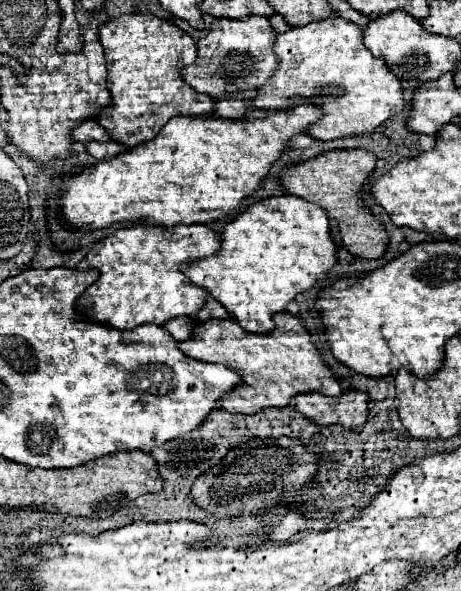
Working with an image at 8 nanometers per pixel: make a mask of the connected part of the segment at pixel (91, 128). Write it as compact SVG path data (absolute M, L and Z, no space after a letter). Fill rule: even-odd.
M86 119L86 121L80 123L78 127L74 127L72 139L84 143L84 141L92 141L92 139L94 139L94 141L108 141L110 137L108 137L108 133L106 133L94 119Z

